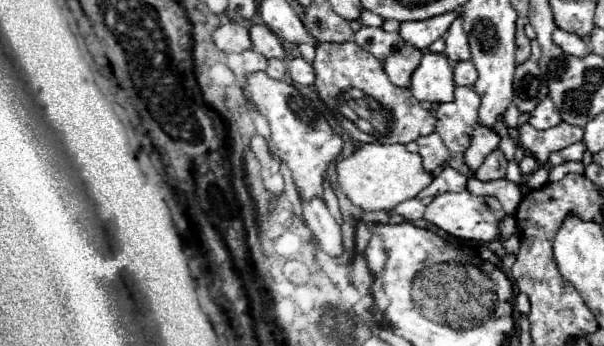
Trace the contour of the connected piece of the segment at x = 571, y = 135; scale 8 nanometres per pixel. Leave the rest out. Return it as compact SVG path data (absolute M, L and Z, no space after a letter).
M561 122L559 126L549 130L535 130L531 124L521 124L519 128L519 144L543 164L547 162L553 150L561 150L581 140L583 140L583 128L571 126L567 122Z

